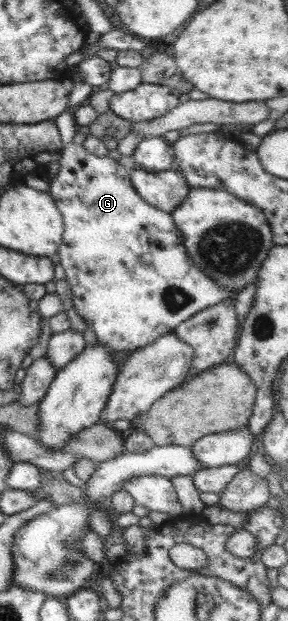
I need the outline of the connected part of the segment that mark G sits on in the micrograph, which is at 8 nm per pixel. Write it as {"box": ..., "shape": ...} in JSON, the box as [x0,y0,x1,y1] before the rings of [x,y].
{"box":[49,110,237,355],"shape":[[[66,110],[54,118],[57,129],[59,130],[62,140],[63,150],[60,162],[60,171],[49,183],[49,193],[56,202],[58,210],[61,212],[64,230],[62,235],[62,242],[58,245],[59,263],[65,270],[65,279],[69,282],[70,289],[73,292],[73,308],[86,322],[86,327],[92,329],[97,336],[98,344],[103,347],[109,347],[111,351],[120,353],[122,355],[131,353],[137,348],[145,347],[151,344],[157,337],[173,333],[175,328],[198,311],[203,311],[206,307],[217,305],[224,299],[235,299],[237,293],[232,293],[231,290],[226,290],[220,286],[214,279],[211,279],[206,273],[203,273],[198,265],[195,265],[186,254],[185,249],[181,247],[181,235],[178,227],[172,219],[172,215],[166,211],[161,211],[157,207],[150,206],[132,186],[130,178],[131,170],[125,169],[121,166],[118,160],[110,156],[99,157],[94,153],[89,153],[82,145],[73,144],[73,136],[76,135],[79,126],[77,125],[73,112]]]}

